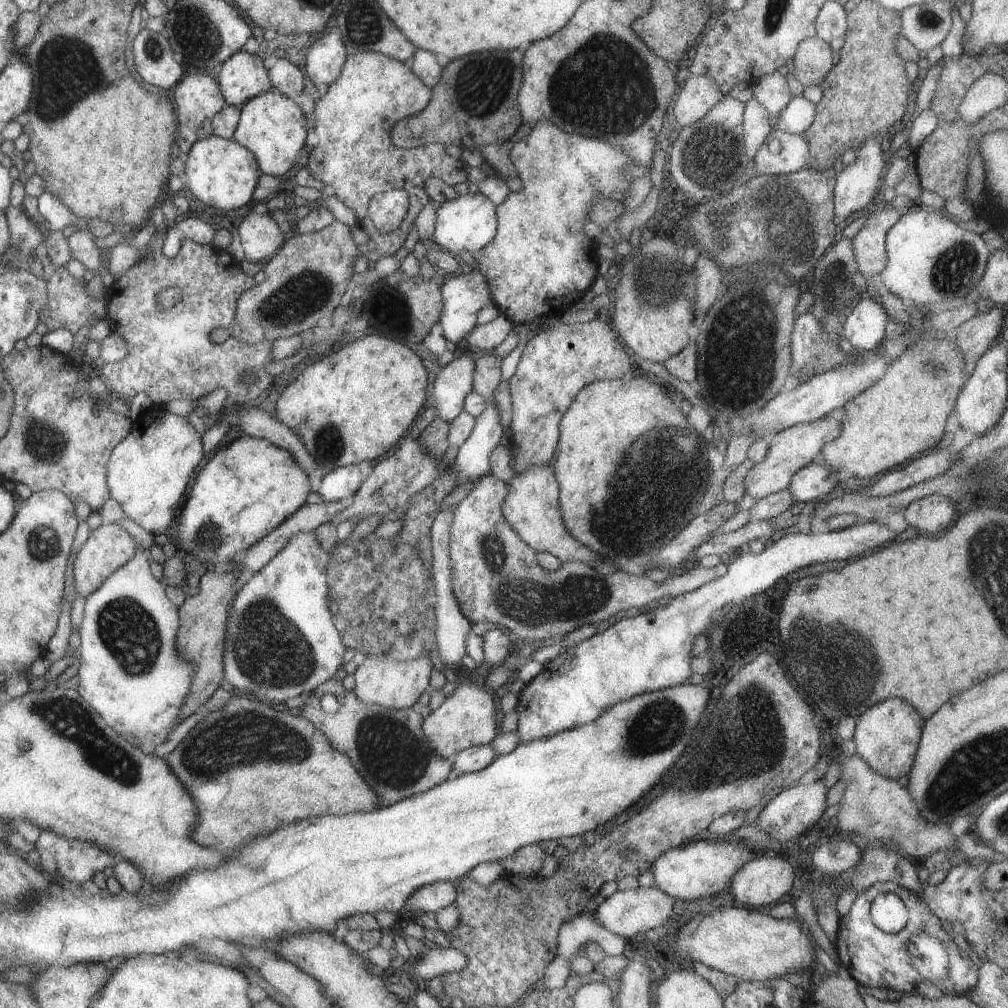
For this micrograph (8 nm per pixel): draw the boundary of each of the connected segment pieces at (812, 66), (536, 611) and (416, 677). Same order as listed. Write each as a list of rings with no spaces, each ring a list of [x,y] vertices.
[[[811,37],[801,40],[793,54],[792,75],[801,86],[818,86],[835,64],[835,54],[828,42]]]
[[[489,473],[469,483],[463,490],[467,492],[467,496],[453,507],[453,520],[449,526],[451,582],[457,606],[470,623],[488,622],[499,627],[505,626],[509,633],[515,634],[517,640],[522,640],[524,643],[537,644],[548,639],[562,640],[568,632],[583,624],[607,624],[619,610],[626,611],[631,607],[648,609],[655,604],[665,602],[668,596],[672,598],[685,594],[703,584],[713,582],[728,571],[730,557],[709,568],[694,563],[682,574],[668,576],[659,583],[654,583],[645,574],[631,575],[616,571],[615,574],[602,575],[595,570],[594,565],[575,561],[564,562],[557,570],[547,572],[536,561],[535,550],[515,534],[515,530],[505,522],[501,514],[501,502],[507,494],[504,482]]]
[[[428,652],[421,654],[415,660],[397,662],[387,656],[367,656],[362,664],[356,666],[354,672],[353,694],[363,704],[378,704],[389,710],[405,710],[405,708],[418,708],[417,700],[424,690],[429,690],[429,672],[432,664]]]

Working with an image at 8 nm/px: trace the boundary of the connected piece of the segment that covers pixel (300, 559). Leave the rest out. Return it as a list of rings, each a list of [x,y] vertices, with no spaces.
[[[297,532],[277,554],[245,583],[229,606],[229,618],[223,643],[224,680],[244,694],[267,702],[285,702],[293,696],[304,696],[334,676],[342,667],[345,646],[335,630],[327,608],[328,552],[315,541],[313,532]]]

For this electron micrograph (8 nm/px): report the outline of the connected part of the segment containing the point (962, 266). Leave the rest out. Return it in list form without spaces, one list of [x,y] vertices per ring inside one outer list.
[[[912,205],[905,213],[902,213],[899,220],[887,230],[884,243],[887,264],[879,274],[881,289],[897,298],[911,300],[915,306],[917,304],[922,306],[927,302],[950,305],[969,294],[975,296],[975,286],[983,278],[982,274],[991,251],[979,234],[964,230],[947,218],[933,213],[933,209],[922,205]]]

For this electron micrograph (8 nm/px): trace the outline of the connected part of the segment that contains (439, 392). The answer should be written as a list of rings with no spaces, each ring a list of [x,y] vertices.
[[[475,355],[453,359],[437,374],[431,390],[431,399],[427,405],[433,407],[436,416],[443,422],[451,422],[459,412],[463,411],[464,398],[472,391]]]

